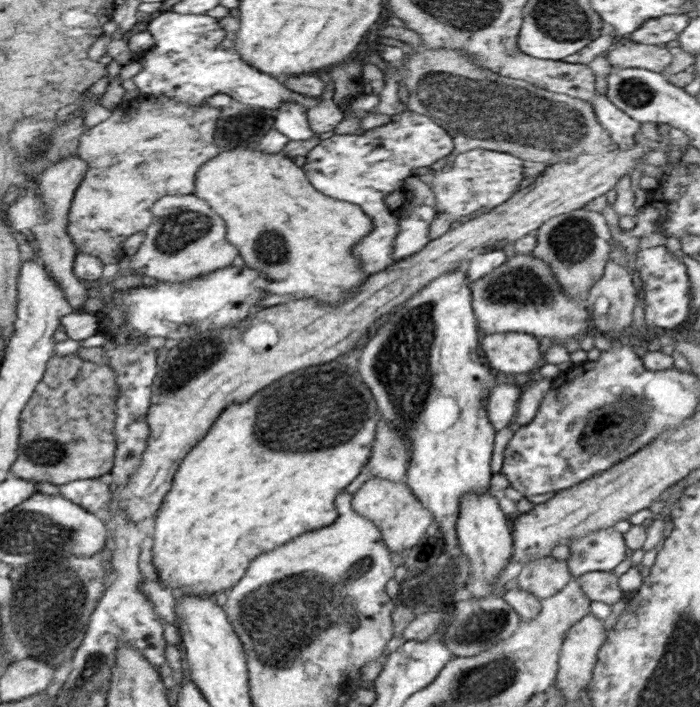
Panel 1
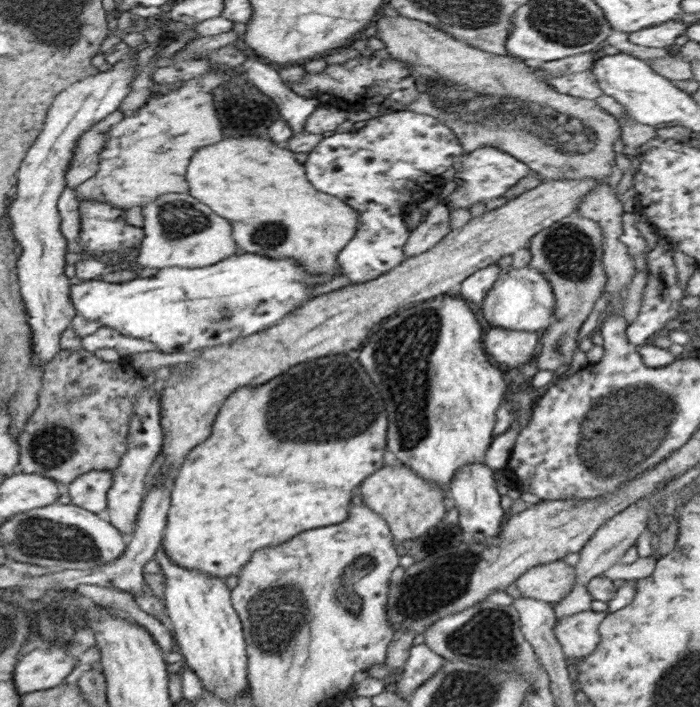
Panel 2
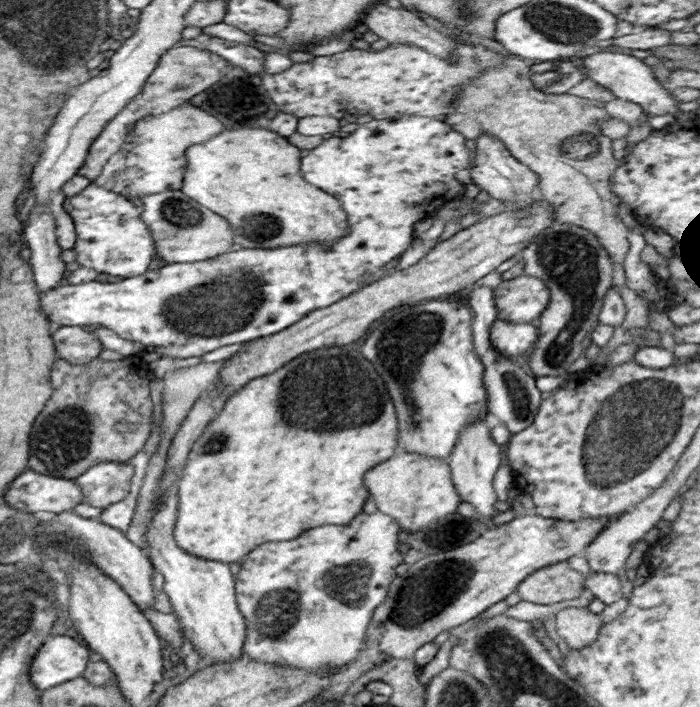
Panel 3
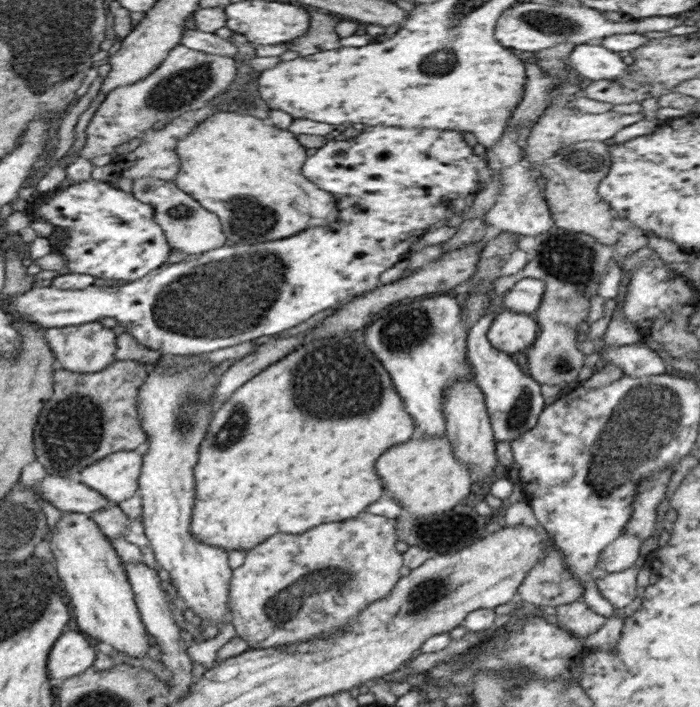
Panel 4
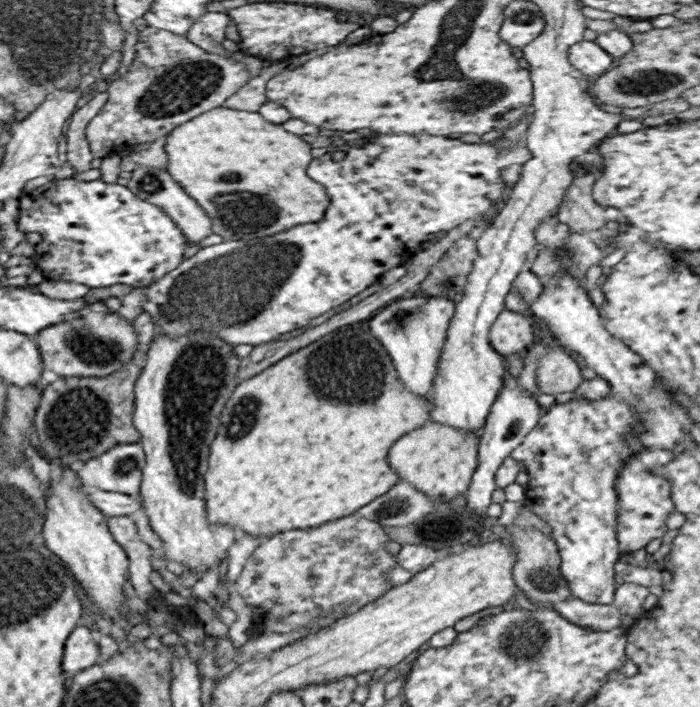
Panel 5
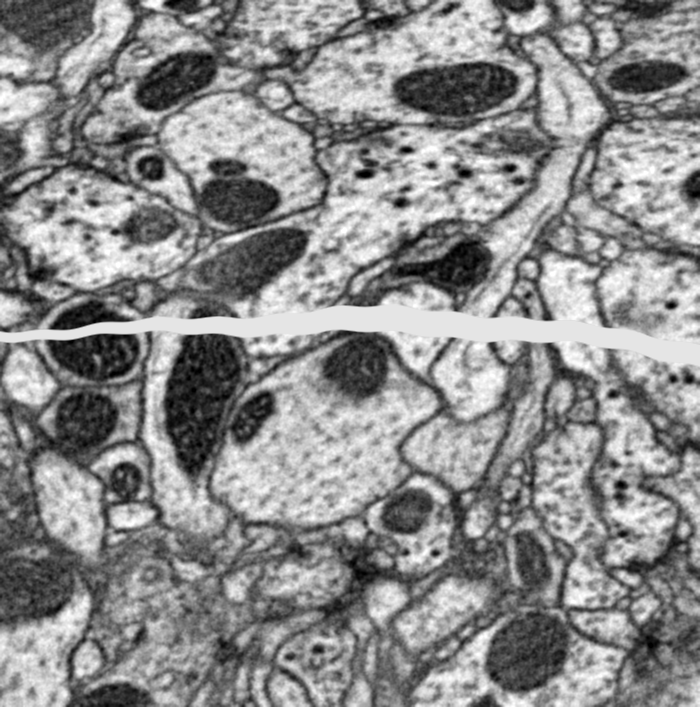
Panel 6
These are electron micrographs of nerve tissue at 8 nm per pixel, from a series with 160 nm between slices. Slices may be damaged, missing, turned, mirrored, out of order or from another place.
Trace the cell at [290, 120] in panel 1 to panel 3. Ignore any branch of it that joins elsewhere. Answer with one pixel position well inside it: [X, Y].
[247, 56]

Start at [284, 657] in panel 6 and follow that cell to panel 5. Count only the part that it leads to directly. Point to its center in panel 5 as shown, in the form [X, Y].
[327, 701]

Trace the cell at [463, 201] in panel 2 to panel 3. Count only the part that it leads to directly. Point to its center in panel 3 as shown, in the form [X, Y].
[494, 168]

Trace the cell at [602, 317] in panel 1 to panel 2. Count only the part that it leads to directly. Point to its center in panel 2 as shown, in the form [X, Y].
[490, 101]

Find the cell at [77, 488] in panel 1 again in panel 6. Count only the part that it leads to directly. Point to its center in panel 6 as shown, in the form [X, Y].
[125, 468]

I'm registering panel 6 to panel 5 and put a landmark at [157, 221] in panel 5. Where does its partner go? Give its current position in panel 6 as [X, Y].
[157, 214]

